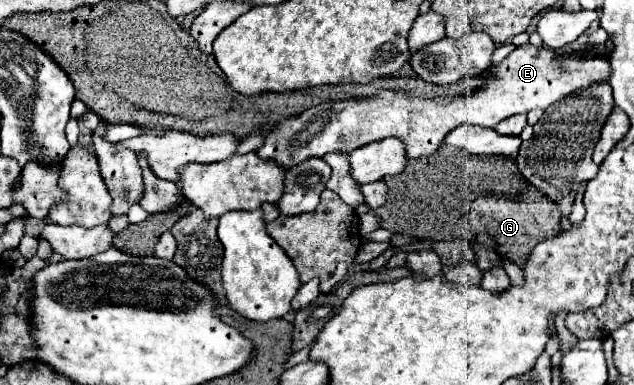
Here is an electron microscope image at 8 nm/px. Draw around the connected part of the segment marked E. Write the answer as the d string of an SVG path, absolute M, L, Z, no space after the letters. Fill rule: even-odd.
M526 42L518 46L502 64L492 66L488 70L488 76L484 80L484 86L470 94L470 96L458 96L458 98L412 98L404 96L404 92L394 92L394 90L380 90L378 96L364 98L364 100L344 100L344 104L320 104L320 108L310 108L308 112L302 112L300 116L294 116L292 120L284 120L276 132L270 132L264 140L264 144L256 150L256 154L262 160L274 160L278 166L292 168L308 158L324 158L330 152L352 152L364 144L384 140L384 138L400 138L406 146L406 156L408 158L422 158L432 154L438 146L444 144L444 136L456 128L458 124L470 122L478 126L488 126L494 128L498 122L502 122L508 116L514 114L526 114L534 108L548 108L550 104L562 100L574 90L588 88L594 82L606 82L610 76L610 62L606 58L584 58L584 56L574 56L574 58L562 58L556 56L548 48L534 46Z

